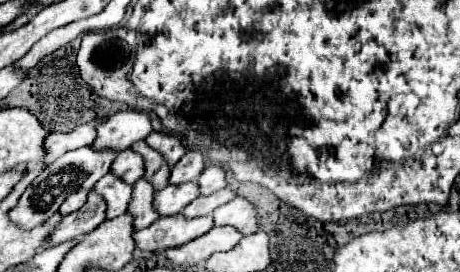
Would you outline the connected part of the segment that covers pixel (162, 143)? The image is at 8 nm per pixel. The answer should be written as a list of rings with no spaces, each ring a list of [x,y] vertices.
[[[150,132],[150,136],[146,138],[146,142],[148,142],[150,146],[154,146],[154,150],[158,150],[158,152],[170,162],[170,166],[174,166],[174,164],[186,154],[186,146],[184,146],[182,140],[176,138],[174,134]]]

